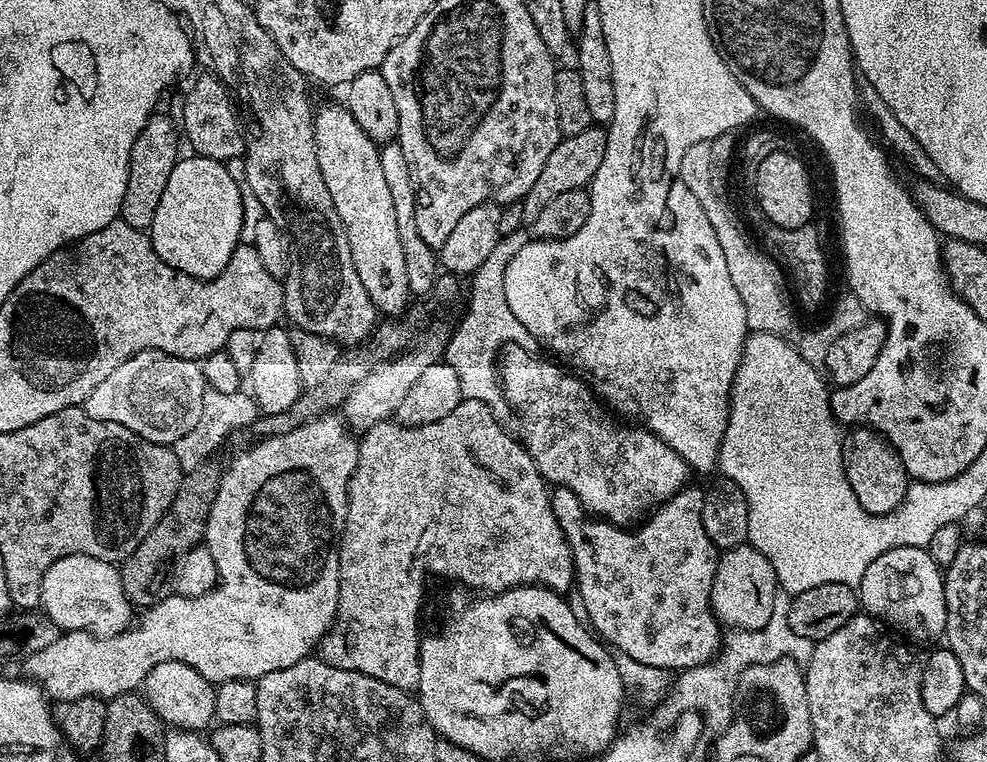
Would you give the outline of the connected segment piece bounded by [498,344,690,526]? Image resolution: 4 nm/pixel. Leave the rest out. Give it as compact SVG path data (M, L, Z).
M517 344L507 345L498 356L498 375L500 387L504 389L504 396L512 408L512 416L520 423L519 439L549 485L569 488L593 517L612 524L632 526L643 521L689 483L688 464L673 448L666 446L662 438L643 426L629 426L621 422L579 376L565 370L559 363L551 359L543 360L536 354L527 348L519 348Z

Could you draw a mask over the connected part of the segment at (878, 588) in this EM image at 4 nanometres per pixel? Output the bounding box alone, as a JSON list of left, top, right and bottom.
[858,547,947,640]

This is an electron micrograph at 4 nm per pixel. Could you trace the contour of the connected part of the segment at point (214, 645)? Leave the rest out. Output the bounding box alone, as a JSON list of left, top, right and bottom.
[27,414,360,702]

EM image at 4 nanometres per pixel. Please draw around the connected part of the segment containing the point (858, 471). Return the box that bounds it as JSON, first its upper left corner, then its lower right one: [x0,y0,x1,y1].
[842,426,910,516]

